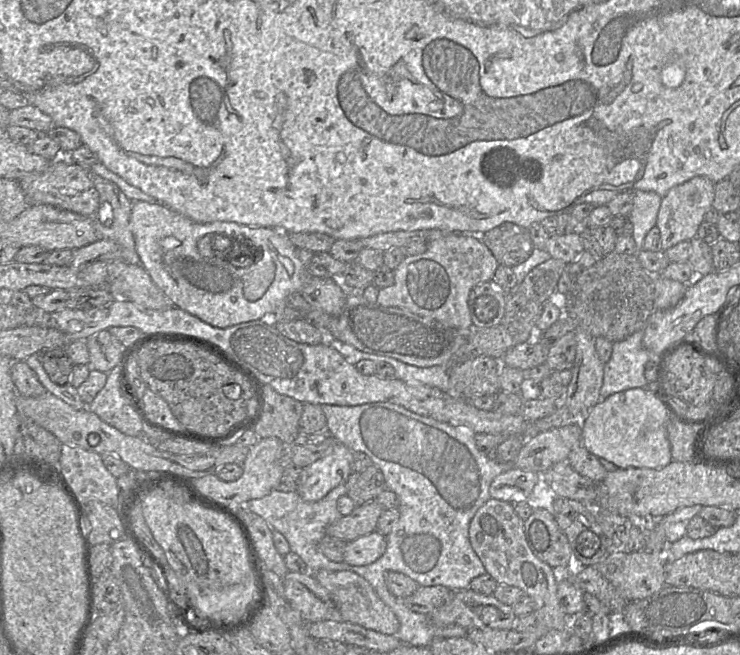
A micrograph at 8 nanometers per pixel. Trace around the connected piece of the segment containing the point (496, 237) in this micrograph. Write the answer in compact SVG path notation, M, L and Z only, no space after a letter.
M503 223L480 235L497 262L514 267L521 264L536 248L528 228L513 223Z

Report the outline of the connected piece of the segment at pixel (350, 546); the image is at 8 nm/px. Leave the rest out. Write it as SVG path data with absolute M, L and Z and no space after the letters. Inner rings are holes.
M374 531L346 543L344 560L351 566L365 566L375 562L386 551L386 537Z

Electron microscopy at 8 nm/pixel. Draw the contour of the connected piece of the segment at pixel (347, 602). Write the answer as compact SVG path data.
M321 569L314 574L314 577L325 589L328 590L335 605L336 619L329 620L349 622L386 635L394 635L398 631L400 623L396 615L390 607L379 598L372 586L361 576L350 571L329 571Z

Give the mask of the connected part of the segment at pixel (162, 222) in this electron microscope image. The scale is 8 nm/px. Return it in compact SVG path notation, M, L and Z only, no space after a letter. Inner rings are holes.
M136 201L132 203L132 210L130 214L130 226L132 229L132 233L135 239L135 248L136 252L140 258L140 264L147 270L149 273L152 281L157 285L157 287L162 290L162 292L170 299L171 303L182 309L187 311L188 313L198 317L202 321L218 328L226 328L230 326L234 326L241 323L247 323L251 321L258 321L258 320L266 320L268 318L273 318L275 315L280 315L281 310L283 310L288 305L288 297L292 294L299 293L302 289L309 283L311 278L313 277L304 267L303 263L297 256L297 247L291 242L289 235L281 230L273 229L270 227L250 227L242 224L238 224L235 222L225 222L225 221L215 221L210 223L198 223L192 221L191 219L178 214L171 210L169 207L162 205L162 204L152 204L144 201ZM207 243L207 247L211 250L211 255L204 255L200 253L198 246L202 249L203 245ZM255 253L261 255L261 257L265 257L265 260L271 260L274 262L276 266L275 277L273 282L268 287L267 291L264 295L256 300L250 301L244 297L243 294L243 281L242 278L239 276L239 268L245 268L245 263L247 262L248 258L255 256ZM234 254L240 254L244 257L244 261L242 257L234 259Z

